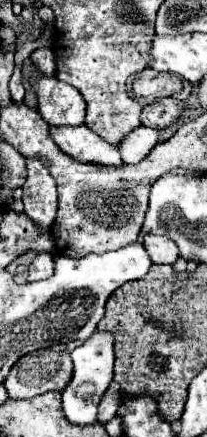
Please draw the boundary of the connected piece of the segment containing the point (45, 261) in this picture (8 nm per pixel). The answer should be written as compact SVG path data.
M40 252L36 254L36 258L32 260L30 268L28 268L28 280L34 282L34 280L44 280L44 278L50 278L54 274L54 260L52 260L52 254L46 254L46 252Z

